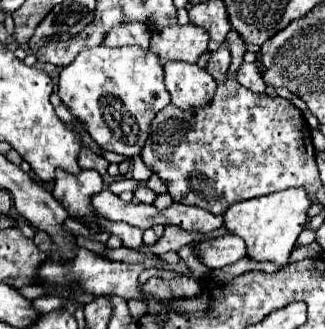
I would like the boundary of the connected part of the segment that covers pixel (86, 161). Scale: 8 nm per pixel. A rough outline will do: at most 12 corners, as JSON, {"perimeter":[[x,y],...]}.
{"perimeter":[[83,148],[79,154],[81,170],[97,170],[103,176],[109,162]]}

